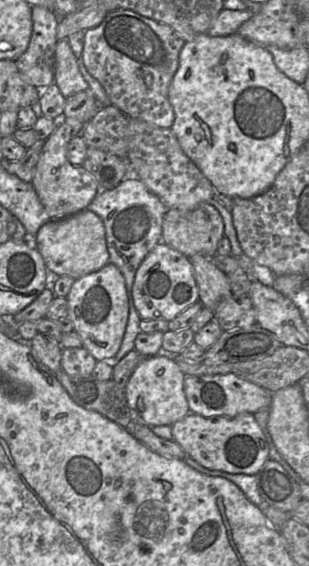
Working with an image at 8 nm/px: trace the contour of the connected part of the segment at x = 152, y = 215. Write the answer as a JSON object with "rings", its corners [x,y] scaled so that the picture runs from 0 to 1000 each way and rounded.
{"rings":[[[414,290],[405,314],[372,332],[317,339],[278,369],[307,376],[330,389],[353,447],[353,465],[369,466],[395,482],[411,512],[417,557],[392,611],[369,633],[356,636],[362,643],[372,643],[434,617],[437,599],[456,587],[450,576],[456,562],[427,527],[430,498],[456,463],[521,428],[524,396],[540,367],[447,316],[437,302]]]}

